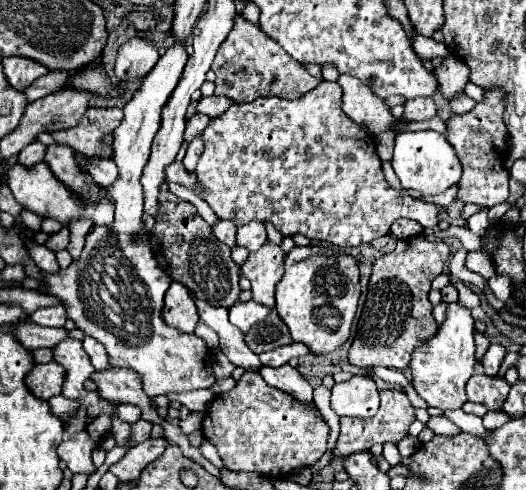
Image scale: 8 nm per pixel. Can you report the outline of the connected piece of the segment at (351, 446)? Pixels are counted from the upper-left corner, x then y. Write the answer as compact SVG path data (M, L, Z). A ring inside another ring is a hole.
M381 390L381 406L373 418L341 418L341 432L333 450L333 460L341 460L341 456L351 456L353 452L369 450L373 444L397 444L407 434L411 420L415 420L415 414L405 392Z

